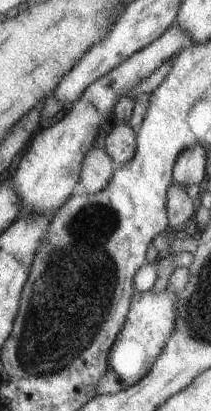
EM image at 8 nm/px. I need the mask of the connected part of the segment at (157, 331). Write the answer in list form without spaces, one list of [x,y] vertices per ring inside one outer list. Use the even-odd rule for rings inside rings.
[[[165,288],[158,293],[152,290],[135,292],[131,307],[111,351],[107,364],[107,373],[96,388],[96,395],[112,394],[137,383],[152,368],[155,360],[163,351],[168,337],[174,332],[178,309],[178,295]]]

